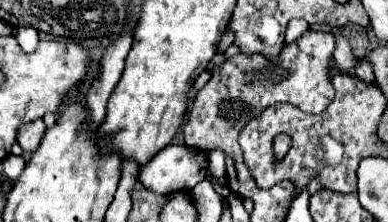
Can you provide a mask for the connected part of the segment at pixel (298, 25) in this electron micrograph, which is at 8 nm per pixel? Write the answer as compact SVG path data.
M294 19L294 21L290 23L290 33L286 35L286 43L296 41L306 29L308 29L308 23L306 23L306 21L302 21L302 19Z

